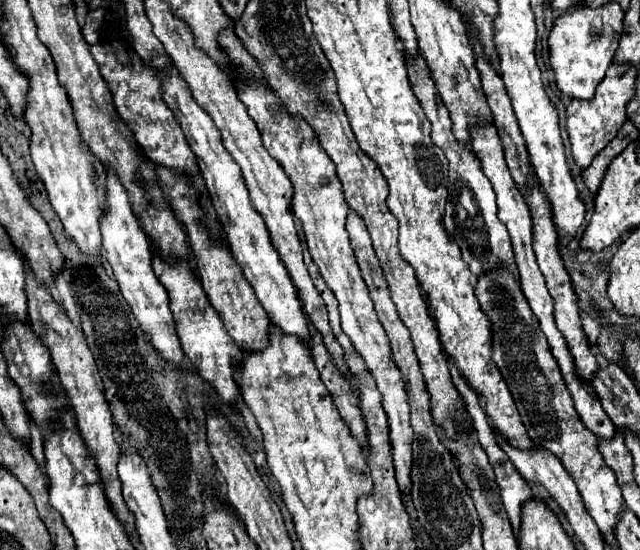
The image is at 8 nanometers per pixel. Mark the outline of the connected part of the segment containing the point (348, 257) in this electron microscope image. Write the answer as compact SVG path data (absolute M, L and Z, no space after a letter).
M233 21L229 29L223 29L217 37L221 41L221 47L233 57L237 65L241 65L245 71L251 73L251 79L245 83L235 83L239 99L247 105L249 115L257 123L257 129L261 131L263 145L271 153L273 159L285 169L287 177L291 179L295 187L293 195L293 213L301 221L305 237L307 237L307 247L311 251L311 257L315 265L319 267L319 273L327 287L333 291L335 299L339 301L339 311L341 311L341 329L347 333L347 337L353 341L355 349L361 353L365 365L371 369L371 375L377 381L377 387L383 395L383 405L385 413L389 417L389 429L391 429L391 445L393 445L393 463L395 463L395 473L397 473L397 483L401 493L411 495L411 445L413 445L413 427L411 427L411 407L409 407L409 397L405 391L405 381L391 357L389 349L389 339L385 335L385 329L379 325L377 313L373 309L373 301L369 297L369 289L359 273L359 265L355 261L351 243L349 243L349 233L345 229L345 219L347 219L347 203L341 193L341 185L337 185L333 161L325 157L323 149L317 149L317 141L313 141L313 129L305 125L299 117L291 117L273 97L273 91L265 85L261 73L257 73L257 67L253 61L249 61L249 53L241 49L241 43L237 41L237 35L233 33Z

